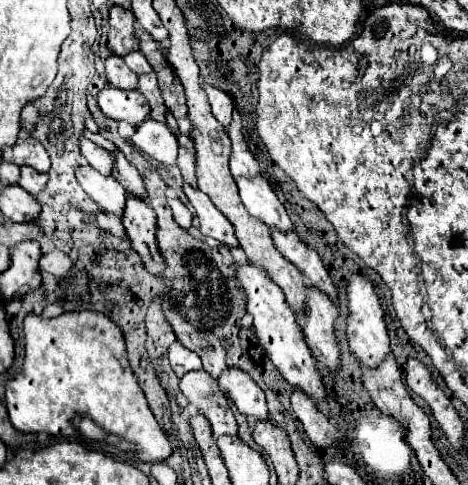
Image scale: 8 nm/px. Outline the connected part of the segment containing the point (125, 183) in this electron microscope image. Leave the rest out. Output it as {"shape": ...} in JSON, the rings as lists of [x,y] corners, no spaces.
{"shape":[[[114,151],[112,157],[116,159],[116,167],[112,167],[114,179],[116,179],[130,195],[136,195],[136,197],[142,197],[142,199],[144,199],[146,189],[144,189],[144,181],[142,181],[142,177],[138,175],[136,167],[128,163],[128,159],[124,157],[122,151]]]}

